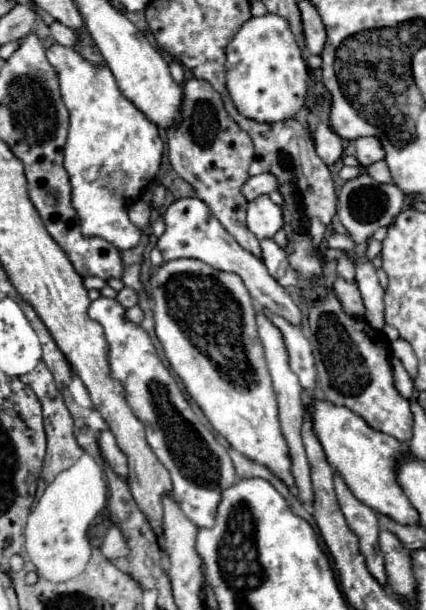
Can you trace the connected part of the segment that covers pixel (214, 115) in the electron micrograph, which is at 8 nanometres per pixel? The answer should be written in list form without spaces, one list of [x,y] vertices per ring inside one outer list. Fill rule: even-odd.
[[[193,77],[183,83],[181,121],[167,129],[167,155],[173,171],[195,189],[197,197],[209,205],[211,213],[237,239],[237,243],[259,257],[259,241],[245,225],[247,201],[241,195],[241,185],[249,179],[247,169],[253,161],[253,141],[249,133],[239,129],[229,117],[219,91],[207,81]]]

